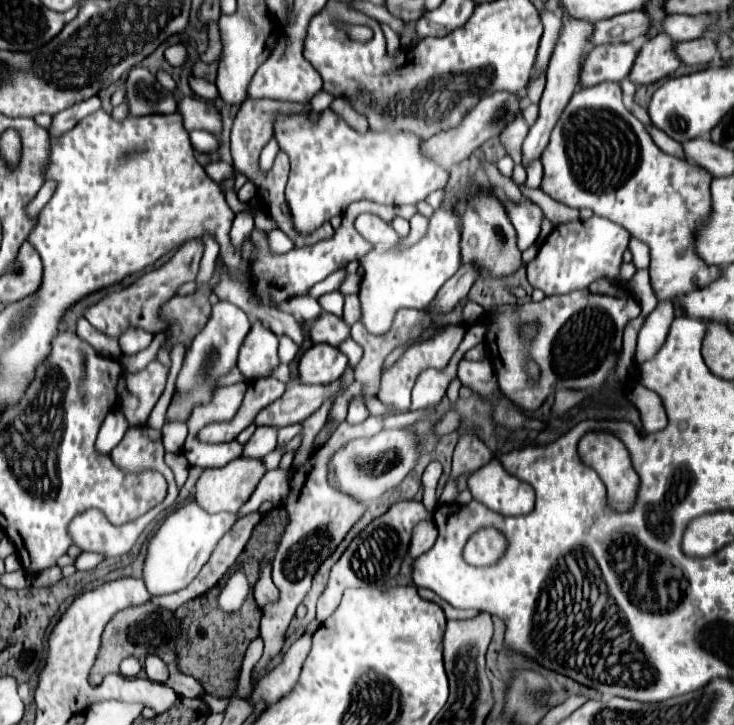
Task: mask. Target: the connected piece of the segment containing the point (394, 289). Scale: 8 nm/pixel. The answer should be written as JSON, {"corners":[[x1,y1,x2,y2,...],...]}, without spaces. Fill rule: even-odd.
{"corners":[[438,208,430,218,430,228,426,236,406,250,396,250,400,238,394,228,374,214,360,214,356,220,356,230,374,244,360,264,366,270,366,280,360,284,360,308,362,324,370,334,386,334,392,326,392,320,400,308,426,310,436,298,438,290,448,278,460,268,460,230,458,214,452,208]]}

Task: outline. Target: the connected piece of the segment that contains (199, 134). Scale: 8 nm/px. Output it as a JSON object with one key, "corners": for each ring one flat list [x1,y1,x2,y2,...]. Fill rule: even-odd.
{"corners":[[194,130,194,132,190,132,190,140,192,140,194,150,198,150,198,152,210,154,210,152,216,152,216,150,218,150,218,140,216,140,216,136,210,134,210,132]]}

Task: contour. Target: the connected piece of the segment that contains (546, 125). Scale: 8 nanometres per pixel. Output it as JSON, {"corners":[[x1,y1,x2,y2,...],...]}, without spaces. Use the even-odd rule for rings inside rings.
{"corners":[[566,14,562,16,562,34,560,34,560,40,554,48,554,54,552,54,552,60,550,60,550,66,548,66,548,76,546,76,546,88,544,88,544,94,540,98,540,114,538,114,538,120,530,126,530,132,524,140,524,156,522,156,522,166,526,168,530,162,538,160,540,154,544,152,544,148,548,146,548,140,550,140,550,132,552,128,556,126,558,118,560,118,560,112,566,108,570,96,574,94,576,86,578,86,578,72,580,72,580,64,582,64,582,58,584,58,584,48,586,44,590,42,590,36,592,36,592,22,580,22,580,20,572,20,568,18]]}

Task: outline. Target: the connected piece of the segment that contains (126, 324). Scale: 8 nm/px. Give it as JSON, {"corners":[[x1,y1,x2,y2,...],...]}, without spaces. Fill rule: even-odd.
{"corners":[[200,238,188,240,186,244,180,246,180,250,160,268,144,274,142,278,138,278,130,288,124,288,120,292,114,292,110,296,106,296,104,300,100,300,98,304,90,306,84,316,86,320,100,332,104,332,106,336,114,336,118,338,122,334,122,330,126,328,144,328,146,332,158,334,166,328,166,324,158,318,158,310,160,306,170,300,178,286,182,286,184,282,192,282,198,274,198,266,200,266,200,258,204,252,204,242]]}

